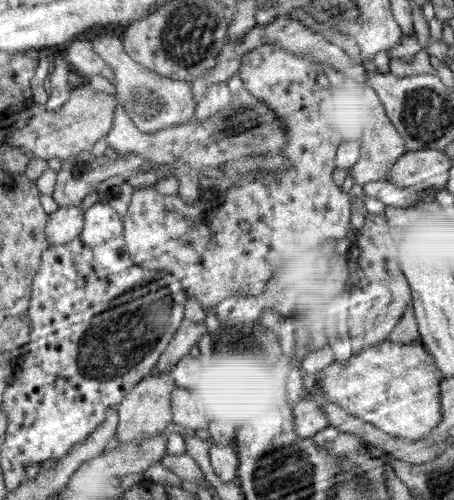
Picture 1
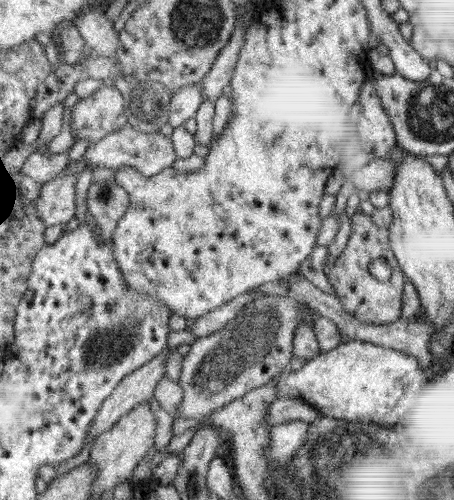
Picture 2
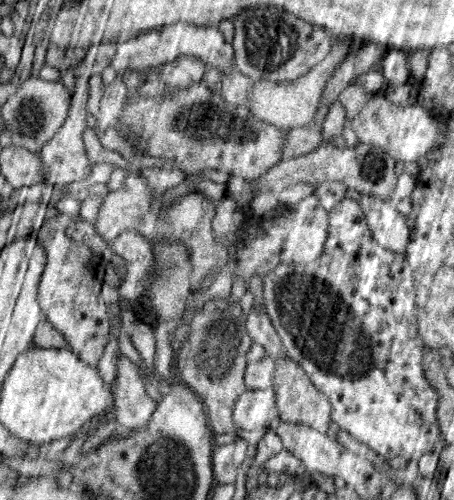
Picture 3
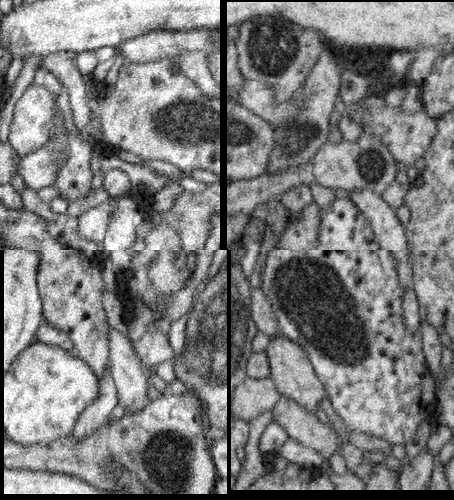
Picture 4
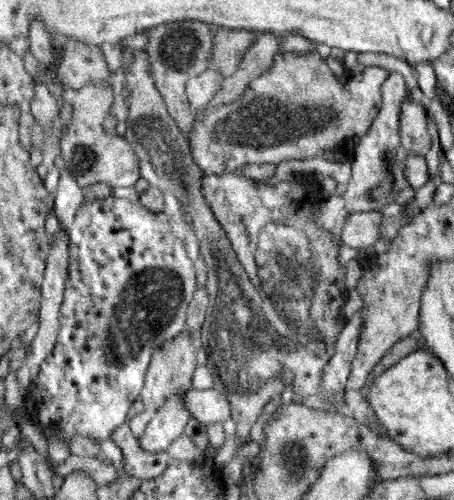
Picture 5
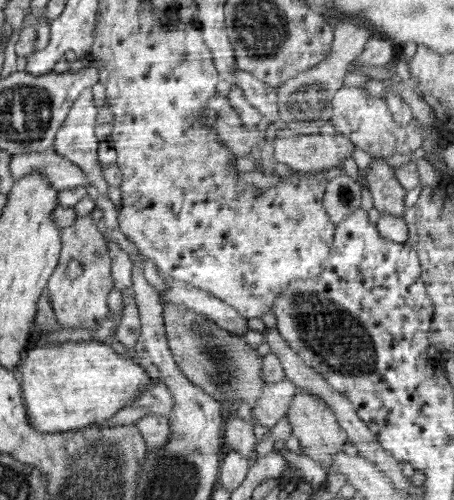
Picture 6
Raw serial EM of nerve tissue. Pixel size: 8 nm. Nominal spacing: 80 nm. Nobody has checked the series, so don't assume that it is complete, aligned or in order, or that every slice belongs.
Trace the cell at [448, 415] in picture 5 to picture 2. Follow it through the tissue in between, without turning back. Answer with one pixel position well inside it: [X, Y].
[360, 382]

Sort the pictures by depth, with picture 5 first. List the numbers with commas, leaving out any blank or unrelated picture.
5, 4, 3, 1, 6, 2

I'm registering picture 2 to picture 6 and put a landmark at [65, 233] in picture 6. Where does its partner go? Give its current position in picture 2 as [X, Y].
[388, 233]

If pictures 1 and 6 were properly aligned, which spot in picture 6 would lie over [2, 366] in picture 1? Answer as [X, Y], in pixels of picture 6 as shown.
[451, 366]

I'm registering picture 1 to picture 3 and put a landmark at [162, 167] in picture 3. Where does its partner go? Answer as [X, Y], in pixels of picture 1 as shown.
[291, 167]

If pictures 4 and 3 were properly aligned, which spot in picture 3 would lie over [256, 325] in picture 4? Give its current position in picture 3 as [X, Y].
[252, 336]

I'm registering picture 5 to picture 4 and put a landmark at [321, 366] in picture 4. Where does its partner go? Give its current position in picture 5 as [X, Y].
[136, 377]

